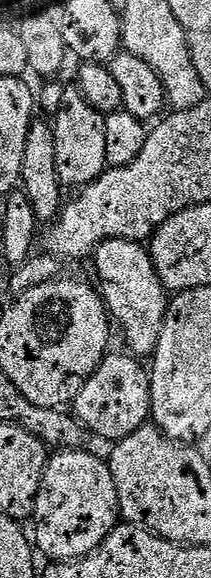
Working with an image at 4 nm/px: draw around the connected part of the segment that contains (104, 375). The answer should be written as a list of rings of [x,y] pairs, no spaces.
[[[108,354],[81,386],[73,401],[73,415],[88,433],[118,442],[148,423],[151,415],[151,378],[146,367],[130,354]]]

